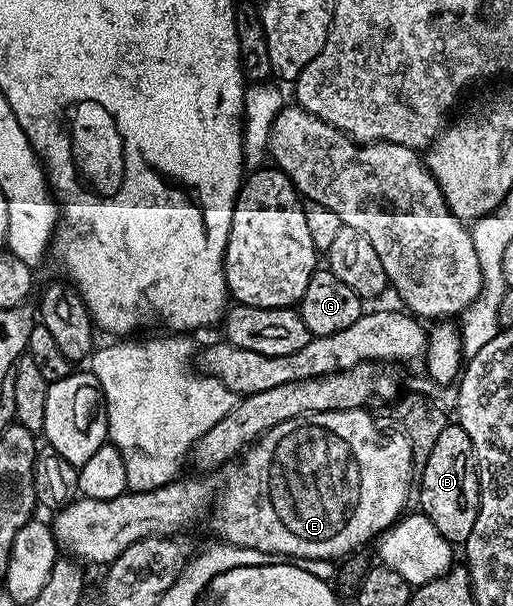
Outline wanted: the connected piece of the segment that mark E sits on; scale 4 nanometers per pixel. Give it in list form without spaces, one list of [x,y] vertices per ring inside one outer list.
[[[365,409],[355,411],[313,411],[310,415],[291,417],[287,421],[283,421],[271,428],[266,435],[262,435],[256,443],[252,444],[240,458],[236,461],[230,461],[220,468],[219,473],[205,473],[197,477],[201,479],[189,479],[186,483],[174,481],[162,487],[157,487],[153,491],[129,491],[126,494],[116,495],[110,499],[78,497],[72,503],[60,508],[54,514],[57,516],[51,519],[55,541],[58,548],[66,556],[72,557],[82,564],[101,563],[100,565],[108,565],[115,562],[119,557],[119,553],[123,553],[123,549],[135,545],[135,541],[150,539],[153,535],[172,536],[174,533],[177,533],[180,527],[185,527],[188,523],[193,523],[196,519],[203,518],[213,507],[213,527],[221,534],[218,536],[224,542],[234,543],[237,547],[259,549],[278,557],[292,557],[297,561],[308,561],[311,559],[332,559],[337,561],[342,557],[352,556],[356,552],[353,551],[356,547],[363,546],[368,539],[370,541],[376,540],[382,531],[388,531],[398,519],[402,518],[405,511],[405,498],[407,497],[409,482],[414,478],[412,447],[409,444],[408,437],[404,433],[380,435],[377,432],[376,421],[367,412],[368,410]]]

